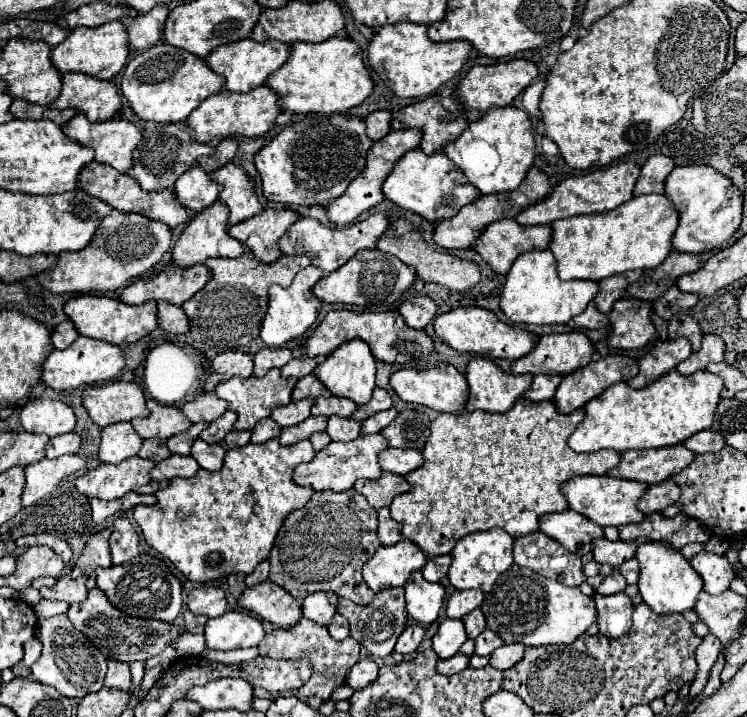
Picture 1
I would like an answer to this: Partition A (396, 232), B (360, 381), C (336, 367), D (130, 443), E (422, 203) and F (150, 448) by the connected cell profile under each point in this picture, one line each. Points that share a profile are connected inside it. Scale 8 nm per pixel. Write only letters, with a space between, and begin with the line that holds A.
A
B C
D
E
F

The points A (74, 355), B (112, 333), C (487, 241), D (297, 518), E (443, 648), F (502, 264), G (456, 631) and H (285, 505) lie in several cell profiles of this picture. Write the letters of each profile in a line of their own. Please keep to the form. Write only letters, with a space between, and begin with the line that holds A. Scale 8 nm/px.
A
B
C F
D
E G
H

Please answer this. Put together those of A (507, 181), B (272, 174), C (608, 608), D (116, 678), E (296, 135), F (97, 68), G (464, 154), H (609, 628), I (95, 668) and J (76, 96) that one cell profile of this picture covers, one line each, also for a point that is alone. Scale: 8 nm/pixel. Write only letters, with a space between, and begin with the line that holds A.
A G
B E
C H
D
F
I
J

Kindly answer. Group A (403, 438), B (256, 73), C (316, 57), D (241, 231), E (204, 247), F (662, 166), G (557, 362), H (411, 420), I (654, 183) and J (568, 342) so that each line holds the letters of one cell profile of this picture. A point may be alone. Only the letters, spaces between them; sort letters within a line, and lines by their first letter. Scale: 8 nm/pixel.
A H
B
C
D
E
F I
G J

